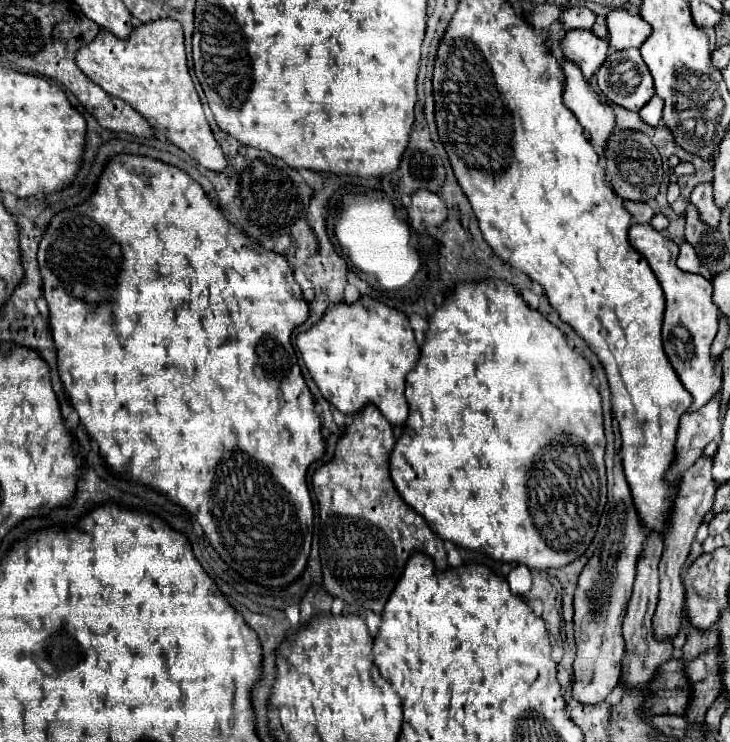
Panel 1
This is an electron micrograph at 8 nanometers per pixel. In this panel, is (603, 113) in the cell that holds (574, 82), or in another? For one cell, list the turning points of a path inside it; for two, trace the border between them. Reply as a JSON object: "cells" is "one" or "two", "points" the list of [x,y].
{"cells":"one","points":[[589,101]]}

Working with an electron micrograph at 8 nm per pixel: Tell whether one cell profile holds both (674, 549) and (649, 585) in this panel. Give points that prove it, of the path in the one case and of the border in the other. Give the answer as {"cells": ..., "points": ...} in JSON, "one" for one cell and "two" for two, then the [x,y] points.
{"cells":"two","points":[[663,532],[664,548],[658,567],[660,592],[654,613],[653,627],[654,637],[658,641],[671,641]]}

